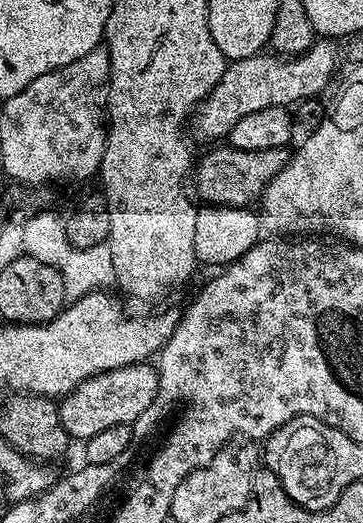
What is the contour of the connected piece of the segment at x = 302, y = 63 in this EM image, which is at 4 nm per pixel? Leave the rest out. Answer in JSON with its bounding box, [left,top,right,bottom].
[189,37,341,140]

